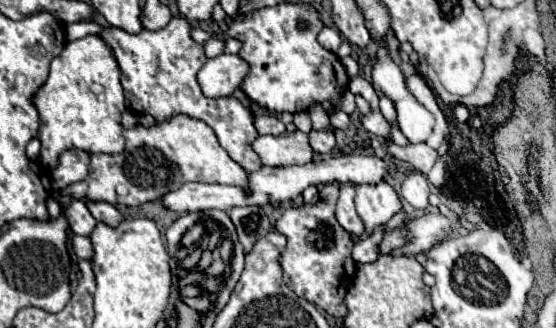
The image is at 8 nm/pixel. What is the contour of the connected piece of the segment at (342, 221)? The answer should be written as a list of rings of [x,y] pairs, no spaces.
[[[341,185],[341,187],[339,187],[339,199],[337,199],[337,207],[335,207],[335,217],[337,217],[339,225],[341,225],[347,233],[351,233],[351,235],[355,237],[355,235],[361,235],[363,223],[361,223],[359,215],[355,213],[353,197],[355,197],[353,185]]]

